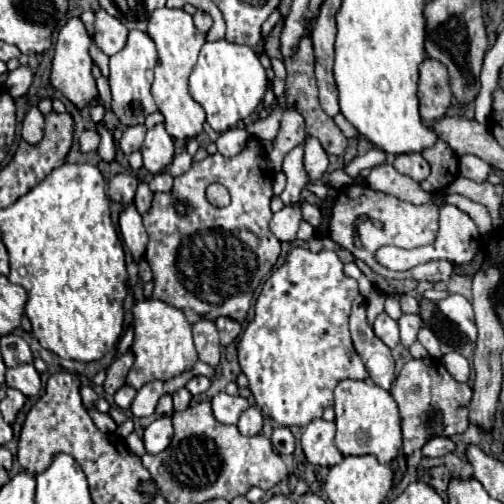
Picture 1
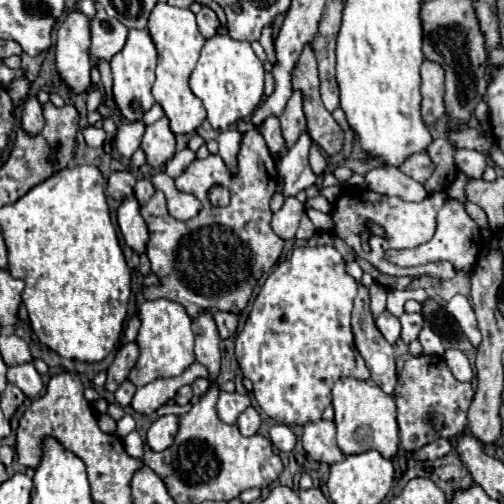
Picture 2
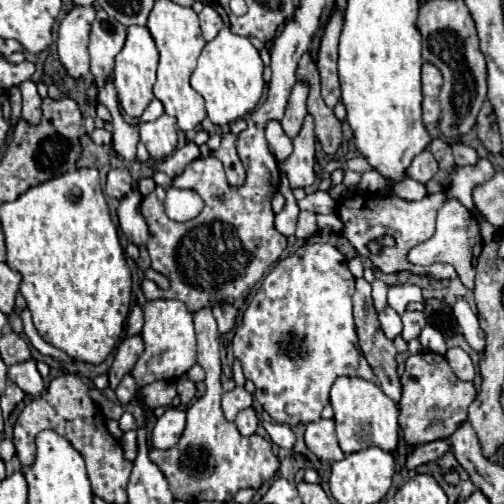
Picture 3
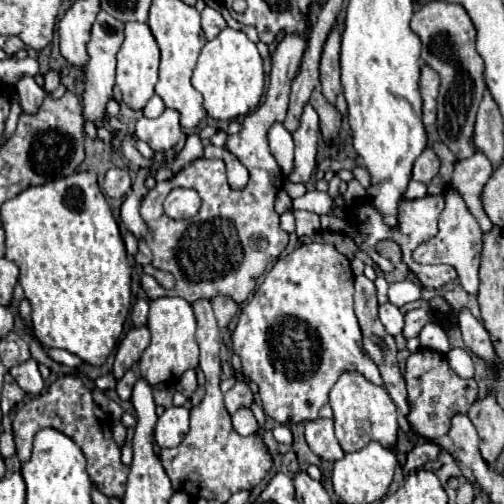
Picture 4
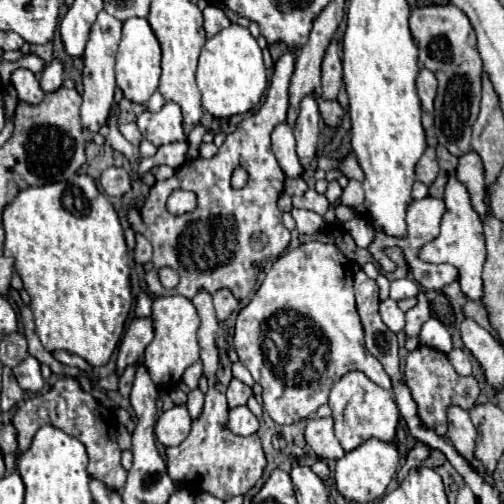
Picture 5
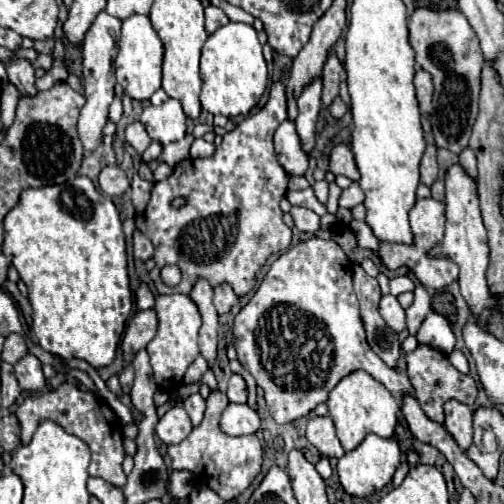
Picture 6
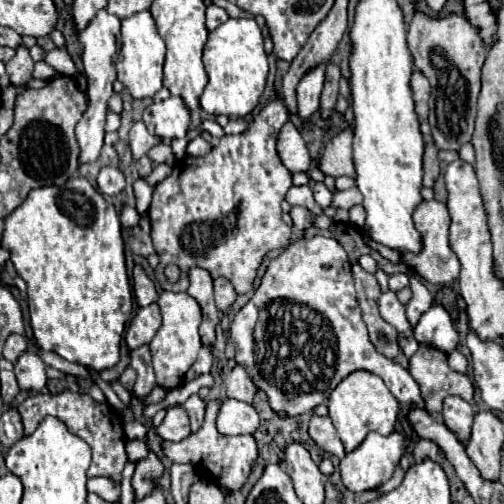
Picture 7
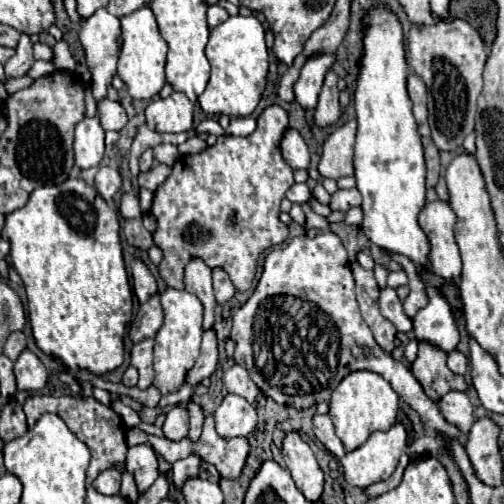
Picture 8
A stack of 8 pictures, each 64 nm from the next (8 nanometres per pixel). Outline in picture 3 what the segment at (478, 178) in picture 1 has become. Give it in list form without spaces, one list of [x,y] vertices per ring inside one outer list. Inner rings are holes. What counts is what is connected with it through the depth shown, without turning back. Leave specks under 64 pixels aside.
[[[452,144],[452,152],[454,152],[454,160],[458,166],[474,166],[480,160],[476,150],[466,144]]]

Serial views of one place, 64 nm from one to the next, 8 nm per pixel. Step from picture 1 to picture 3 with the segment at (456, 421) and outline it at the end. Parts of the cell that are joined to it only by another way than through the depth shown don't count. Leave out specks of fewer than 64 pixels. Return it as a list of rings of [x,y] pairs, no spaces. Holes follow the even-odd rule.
[[[420,352],[406,360],[402,382],[402,398],[398,402],[400,416],[398,422],[402,426],[402,438],[410,446],[434,442],[440,438],[450,438],[460,424],[466,422],[468,406],[476,398],[476,390],[472,382],[462,382],[456,378],[446,358],[434,352]]]

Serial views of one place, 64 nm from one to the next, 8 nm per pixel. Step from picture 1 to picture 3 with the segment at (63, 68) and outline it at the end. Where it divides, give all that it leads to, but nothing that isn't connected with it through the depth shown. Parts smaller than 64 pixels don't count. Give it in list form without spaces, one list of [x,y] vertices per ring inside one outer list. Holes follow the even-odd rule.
[[[74,6],[58,28],[58,58],[66,68],[68,76],[74,80],[88,78],[90,74],[90,58],[88,58],[88,36],[90,26],[96,16],[96,8]]]

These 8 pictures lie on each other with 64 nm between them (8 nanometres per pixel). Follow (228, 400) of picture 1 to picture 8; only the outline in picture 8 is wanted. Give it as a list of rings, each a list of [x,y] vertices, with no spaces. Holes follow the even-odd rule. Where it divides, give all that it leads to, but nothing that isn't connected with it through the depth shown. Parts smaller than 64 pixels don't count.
[[[234,364],[226,374],[224,374],[224,386],[230,394],[238,394],[242,398],[246,398],[248,402],[254,402],[254,398],[258,396],[258,386],[252,382],[252,378],[248,376],[246,368],[240,364]]]

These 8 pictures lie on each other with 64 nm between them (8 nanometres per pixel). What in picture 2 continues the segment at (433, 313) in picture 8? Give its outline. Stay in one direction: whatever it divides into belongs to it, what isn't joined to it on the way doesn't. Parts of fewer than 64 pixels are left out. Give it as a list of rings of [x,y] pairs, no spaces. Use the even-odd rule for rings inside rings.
[[[424,326],[420,330],[420,336],[418,336],[422,348],[424,348],[424,354],[434,354],[434,356],[444,356],[444,348],[442,348],[442,342],[440,338],[432,332],[430,326]]]

